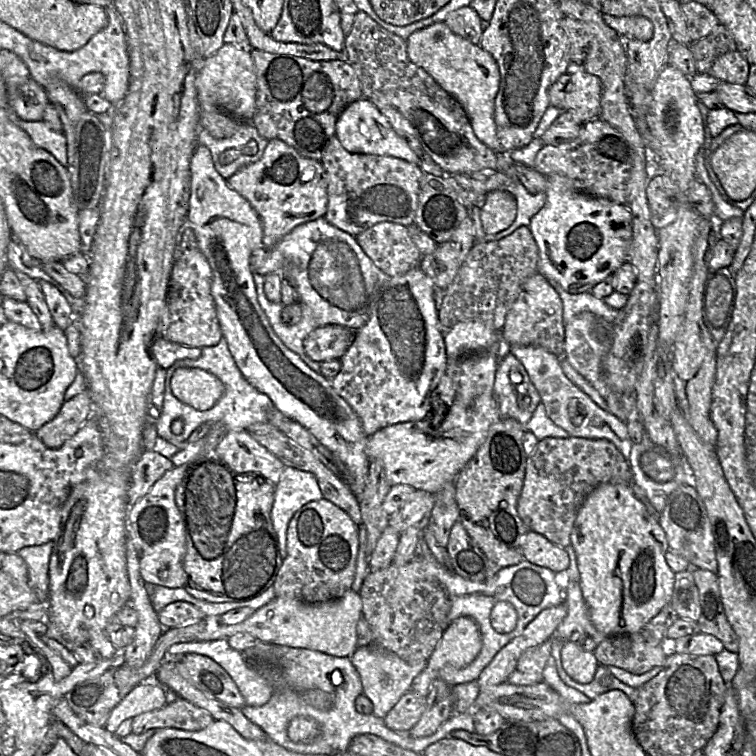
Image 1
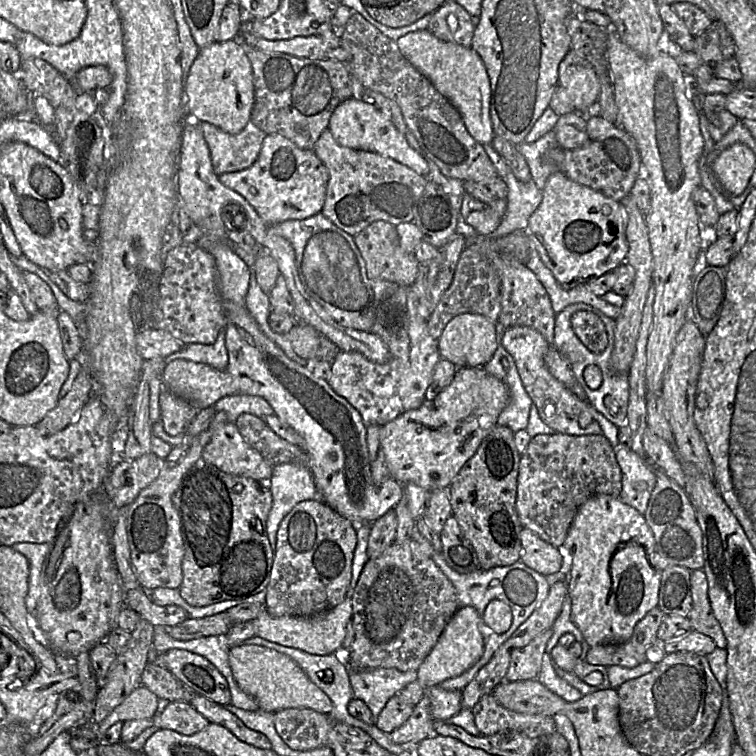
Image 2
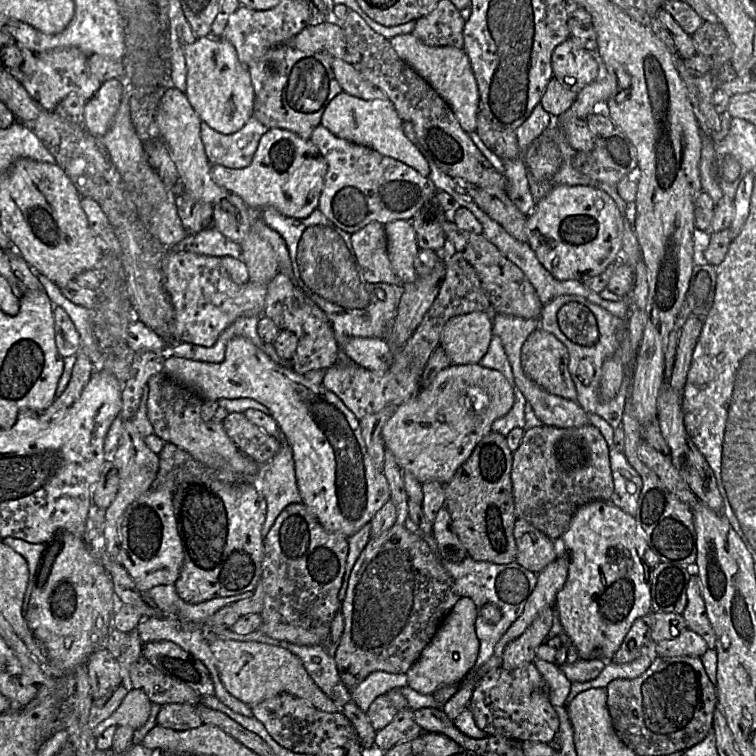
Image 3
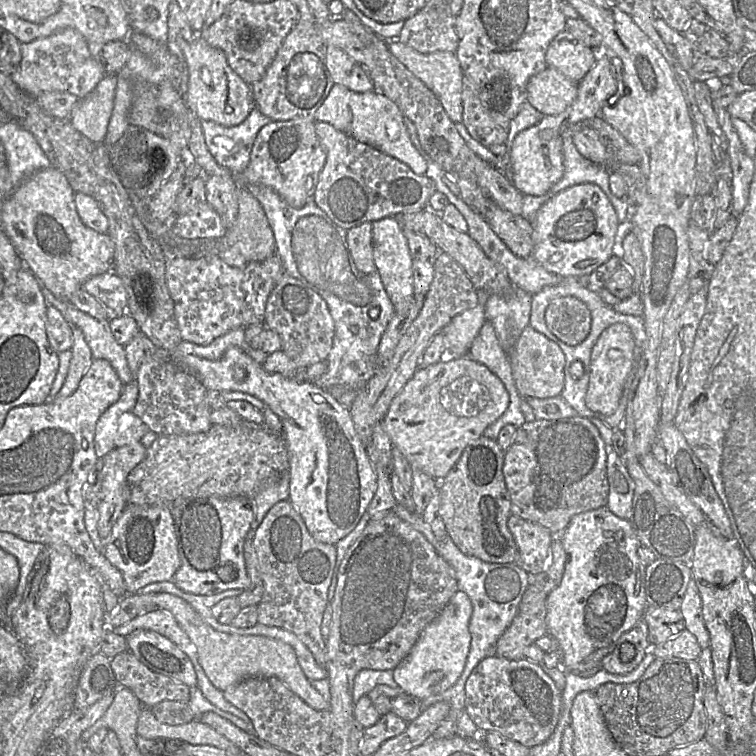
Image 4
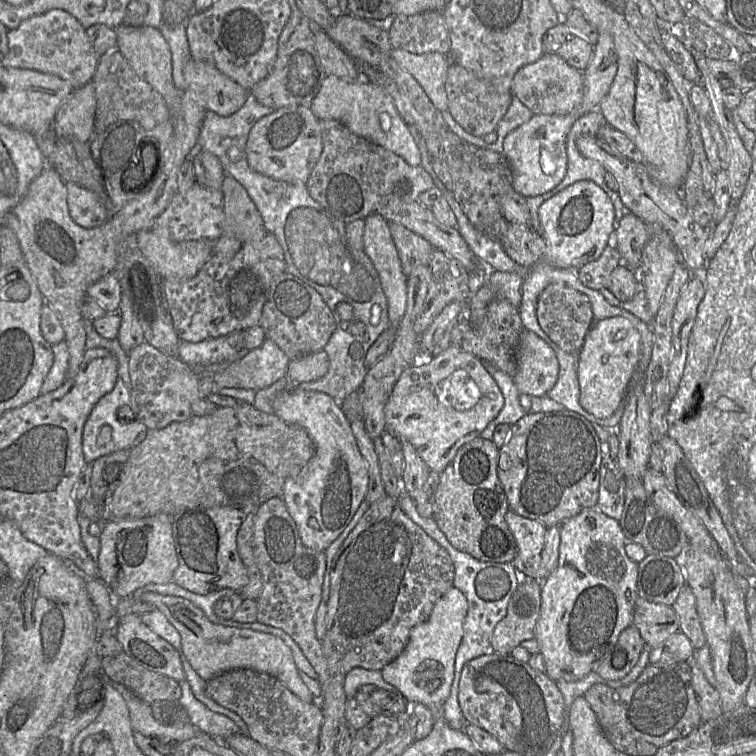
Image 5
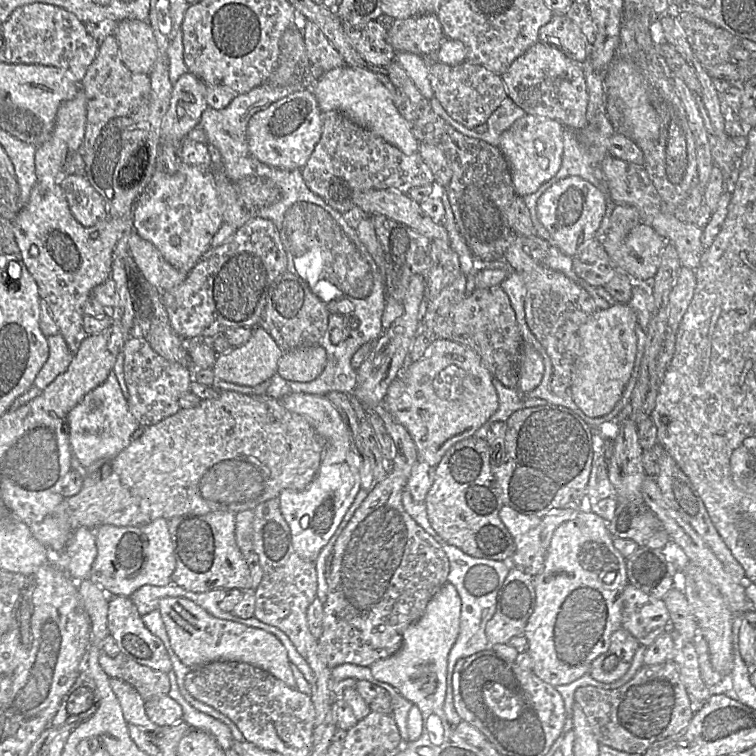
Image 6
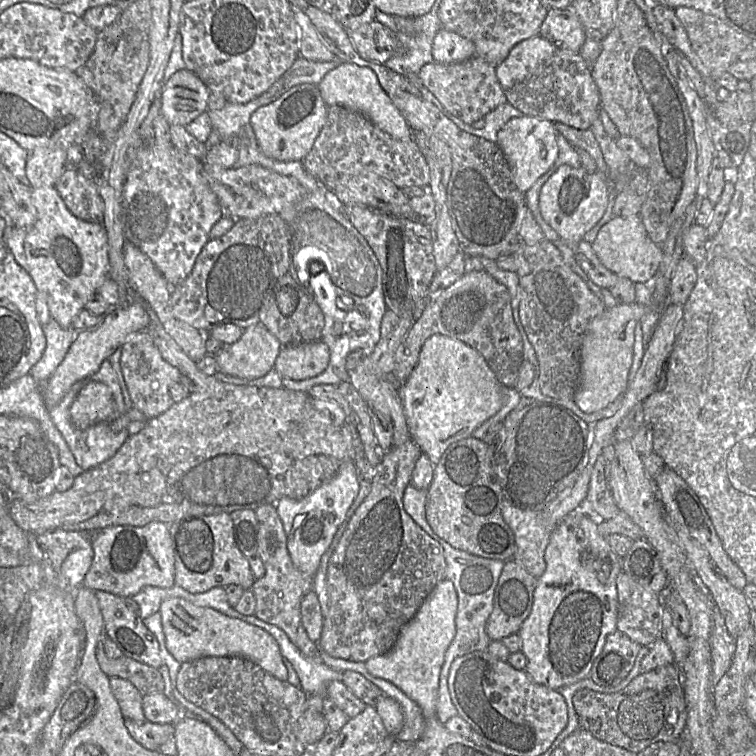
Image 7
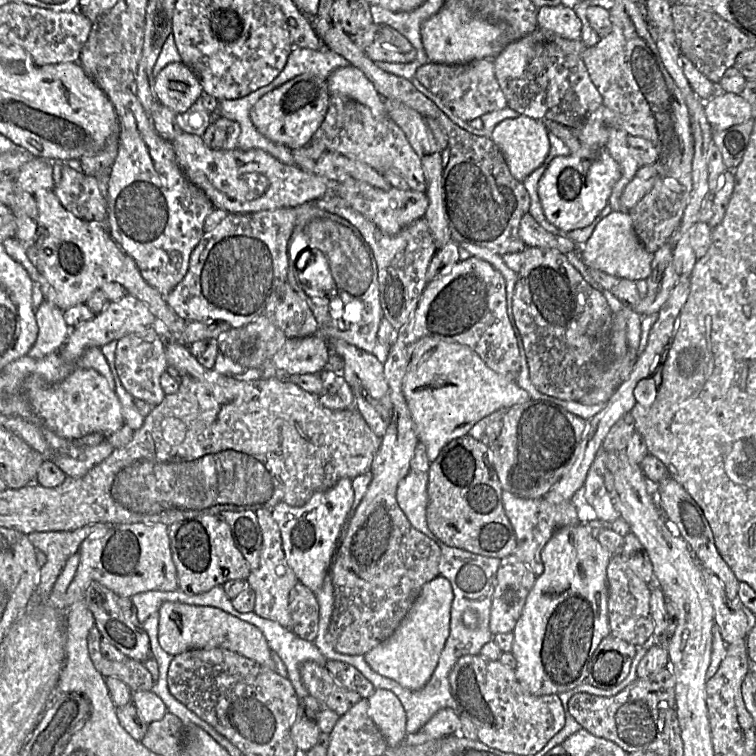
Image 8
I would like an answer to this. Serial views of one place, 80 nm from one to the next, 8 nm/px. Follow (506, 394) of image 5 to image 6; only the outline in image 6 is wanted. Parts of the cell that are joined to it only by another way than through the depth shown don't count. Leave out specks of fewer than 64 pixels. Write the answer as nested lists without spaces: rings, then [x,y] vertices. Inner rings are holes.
[[[493,378],[493,384],[498,395],[499,406],[496,412],[476,431],[474,437],[477,438],[486,439],[492,424],[506,422],[515,411],[524,408],[518,388],[508,388],[496,378]]]

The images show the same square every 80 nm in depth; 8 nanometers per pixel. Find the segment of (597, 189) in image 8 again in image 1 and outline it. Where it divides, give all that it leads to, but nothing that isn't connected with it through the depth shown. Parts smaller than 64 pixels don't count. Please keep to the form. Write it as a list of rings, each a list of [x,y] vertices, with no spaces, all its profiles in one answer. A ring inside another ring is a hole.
[[[552,173],[546,176],[546,179],[545,205],[532,217],[529,224],[538,247],[538,272],[546,277],[553,287],[561,287],[572,294],[590,292],[597,283],[612,275],[627,261],[632,235],[632,215],[623,204],[575,190],[572,182],[562,174]]]

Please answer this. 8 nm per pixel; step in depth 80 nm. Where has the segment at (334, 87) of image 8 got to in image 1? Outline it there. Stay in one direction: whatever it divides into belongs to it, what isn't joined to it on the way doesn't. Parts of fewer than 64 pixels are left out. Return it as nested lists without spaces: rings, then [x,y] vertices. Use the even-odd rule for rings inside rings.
[[[366,98],[354,101],[342,111],[336,122],[335,134],[340,144],[351,153],[391,156],[421,167],[421,158],[394,131],[387,117]]]

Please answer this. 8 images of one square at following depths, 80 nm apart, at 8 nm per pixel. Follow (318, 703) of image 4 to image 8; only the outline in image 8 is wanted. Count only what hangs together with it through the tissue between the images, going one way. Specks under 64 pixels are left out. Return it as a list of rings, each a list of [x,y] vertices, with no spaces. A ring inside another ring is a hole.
[[[164,602],[159,613],[158,639],[162,649],[176,656],[193,649],[225,648],[274,670],[271,649],[263,633],[253,624],[211,606]]]

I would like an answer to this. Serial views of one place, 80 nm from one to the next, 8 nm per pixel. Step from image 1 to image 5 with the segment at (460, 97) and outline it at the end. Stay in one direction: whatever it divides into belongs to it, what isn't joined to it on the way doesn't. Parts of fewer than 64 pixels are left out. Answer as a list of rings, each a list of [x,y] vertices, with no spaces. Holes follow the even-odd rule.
[[[392,49],[391,57],[410,73],[440,111],[448,111],[445,80],[451,63],[450,55],[438,52],[413,54],[403,49]]]

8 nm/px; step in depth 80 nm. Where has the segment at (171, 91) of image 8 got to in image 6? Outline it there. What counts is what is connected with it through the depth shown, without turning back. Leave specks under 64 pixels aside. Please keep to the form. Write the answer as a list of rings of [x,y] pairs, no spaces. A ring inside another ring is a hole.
[[[190,72],[173,84],[170,105],[162,120],[162,140],[181,143],[208,108],[207,85]]]

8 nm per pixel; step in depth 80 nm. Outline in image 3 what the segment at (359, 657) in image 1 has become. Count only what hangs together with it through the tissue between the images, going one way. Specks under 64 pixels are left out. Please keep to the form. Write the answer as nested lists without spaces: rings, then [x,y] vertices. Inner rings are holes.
[[[374,671],[350,691],[350,697],[362,711],[366,712],[377,697],[405,686],[407,686],[405,673]]]

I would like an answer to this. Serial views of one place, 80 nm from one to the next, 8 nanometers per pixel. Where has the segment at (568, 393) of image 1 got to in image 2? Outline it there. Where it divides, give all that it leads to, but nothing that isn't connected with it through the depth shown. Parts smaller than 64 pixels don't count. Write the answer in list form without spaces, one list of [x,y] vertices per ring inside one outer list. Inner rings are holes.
[[[512,326],[503,331],[500,343],[512,356],[522,384],[547,426],[555,432],[569,435],[603,434],[599,424],[588,411],[600,412],[589,402],[580,400],[549,372],[544,355],[550,345],[539,331],[528,326]]]

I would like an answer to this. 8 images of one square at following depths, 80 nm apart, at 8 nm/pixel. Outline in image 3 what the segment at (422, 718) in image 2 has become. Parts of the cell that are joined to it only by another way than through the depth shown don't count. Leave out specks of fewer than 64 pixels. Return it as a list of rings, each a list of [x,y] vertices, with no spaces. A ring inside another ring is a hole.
[[[401,709],[386,727],[376,732],[373,748],[386,751],[398,743],[414,740],[422,733],[414,720],[413,710]]]

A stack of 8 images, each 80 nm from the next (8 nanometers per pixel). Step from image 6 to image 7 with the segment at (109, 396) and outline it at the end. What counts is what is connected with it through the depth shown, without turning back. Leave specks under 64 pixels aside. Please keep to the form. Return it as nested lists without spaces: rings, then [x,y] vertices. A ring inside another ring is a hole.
[[[105,360],[101,364],[99,370],[88,379],[102,382],[108,386],[116,403],[116,418],[97,423],[87,429],[78,429],[71,423],[69,408],[80,388],[82,387],[83,382],[75,383],[61,400],[61,402],[49,411],[52,422],[67,442],[77,464],[83,469],[83,471],[91,470],[113,457],[130,437],[128,427],[132,422],[128,415],[128,409],[126,409],[124,404],[123,395],[121,393],[117,376],[108,360]]]

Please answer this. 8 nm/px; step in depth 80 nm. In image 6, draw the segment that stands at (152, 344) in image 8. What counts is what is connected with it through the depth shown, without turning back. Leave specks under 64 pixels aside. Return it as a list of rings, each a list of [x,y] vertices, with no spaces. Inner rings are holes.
[[[130,336],[122,351],[124,377],[129,392],[128,405],[136,420],[142,426],[151,426],[176,414],[181,409],[180,397],[190,391],[190,384],[194,380],[193,370],[166,360],[141,336]]]

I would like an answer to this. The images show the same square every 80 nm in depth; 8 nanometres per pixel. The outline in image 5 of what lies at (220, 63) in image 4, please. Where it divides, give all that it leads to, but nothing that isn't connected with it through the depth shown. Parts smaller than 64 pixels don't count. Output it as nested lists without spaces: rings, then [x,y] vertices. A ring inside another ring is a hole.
[[[190,58],[184,68],[185,86],[205,102],[207,111],[230,116],[245,103],[249,91],[221,73],[214,65]]]

